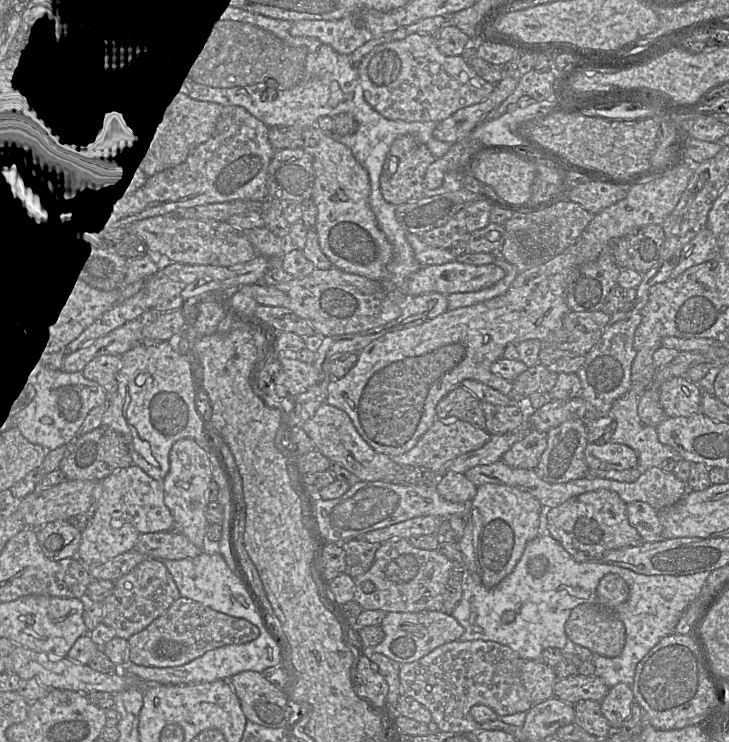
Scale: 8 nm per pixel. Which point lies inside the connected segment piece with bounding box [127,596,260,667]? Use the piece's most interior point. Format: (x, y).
(187, 629)

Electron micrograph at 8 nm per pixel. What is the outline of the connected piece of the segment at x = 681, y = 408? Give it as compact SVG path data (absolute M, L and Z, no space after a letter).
M675 377L662 384L660 404L667 417L689 417L700 412L702 391L685 377Z

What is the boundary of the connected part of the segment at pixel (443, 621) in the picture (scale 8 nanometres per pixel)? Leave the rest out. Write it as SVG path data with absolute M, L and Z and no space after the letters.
M444 611L388 612L380 626L385 634L384 640L374 647L365 647L364 655L383 654L400 664L416 661L443 644L459 640L465 630Z

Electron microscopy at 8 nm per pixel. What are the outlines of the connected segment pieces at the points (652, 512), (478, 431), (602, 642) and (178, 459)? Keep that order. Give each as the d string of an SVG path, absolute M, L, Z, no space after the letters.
M634 501L627 504L628 520L642 536L644 542L663 540L663 527L659 512L646 502Z
M436 419L433 425L420 437L416 445L406 453L391 457L399 465L422 466L433 472L443 472L457 457L484 446L490 434L483 427L462 420Z
M599 603L576 606L565 623L565 633L571 644L609 658L619 656L626 643L623 622L615 612Z
M192 438L176 441L169 453L169 471L162 481L164 501L174 517L174 529L179 530L193 544L200 547L203 553L216 553L218 542L207 537L209 522L205 517L208 504L206 490L212 481L212 468L209 451Z

